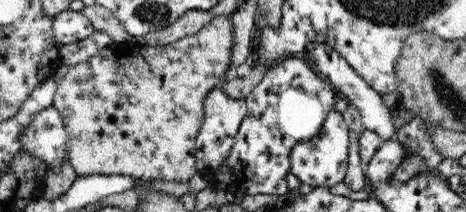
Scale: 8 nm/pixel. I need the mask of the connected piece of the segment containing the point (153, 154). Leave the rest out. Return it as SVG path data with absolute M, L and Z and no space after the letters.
M217 16L211 24L203 26L197 34L192 34L175 42L161 46L134 46L117 52L113 46L100 48L97 54L89 58L88 61L80 62L69 68L69 72L58 80L52 105L61 113L64 119L66 130L69 131L69 162L75 169L79 177L93 174L103 175L127 175L139 177L146 181L164 180L165 182L187 182L198 173L195 160L195 141L204 120L204 100L209 90L217 86L225 76L225 71L230 65L231 49L233 46L233 27L229 16Z

